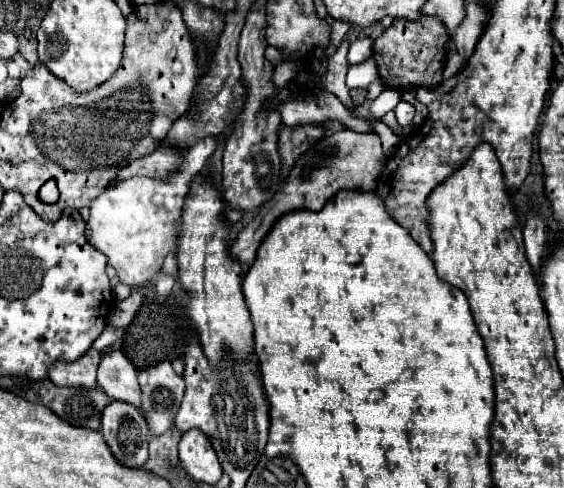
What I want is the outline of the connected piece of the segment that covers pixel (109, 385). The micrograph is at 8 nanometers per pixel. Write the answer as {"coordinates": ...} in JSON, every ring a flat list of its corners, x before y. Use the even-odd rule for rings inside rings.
{"coordinates":[[110,346,104,348,102,362,98,366,98,384,112,400,130,402,140,408,140,388,136,368,122,354]]}

